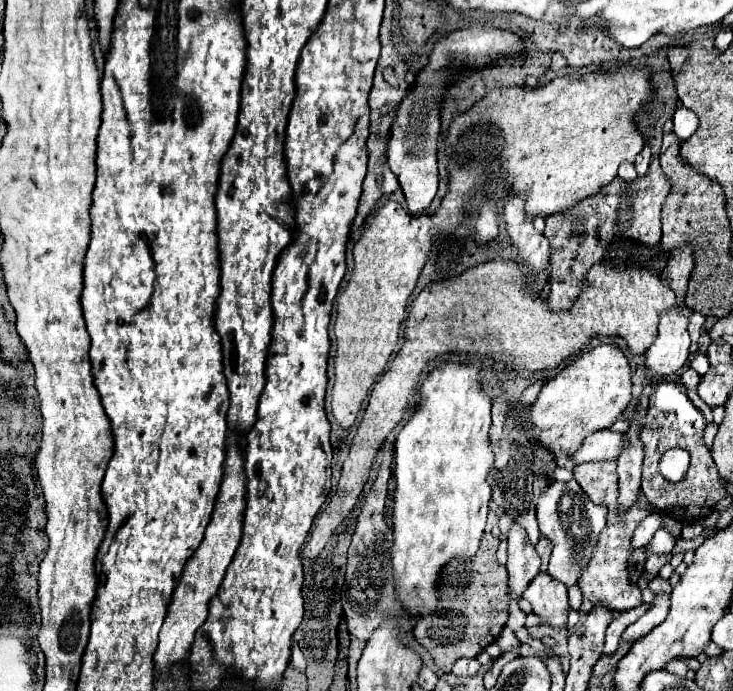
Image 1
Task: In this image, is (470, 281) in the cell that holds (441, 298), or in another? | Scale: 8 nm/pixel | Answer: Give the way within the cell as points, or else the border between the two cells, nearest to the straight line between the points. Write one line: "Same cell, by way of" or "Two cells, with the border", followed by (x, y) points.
Same cell, by way of (459, 296)

